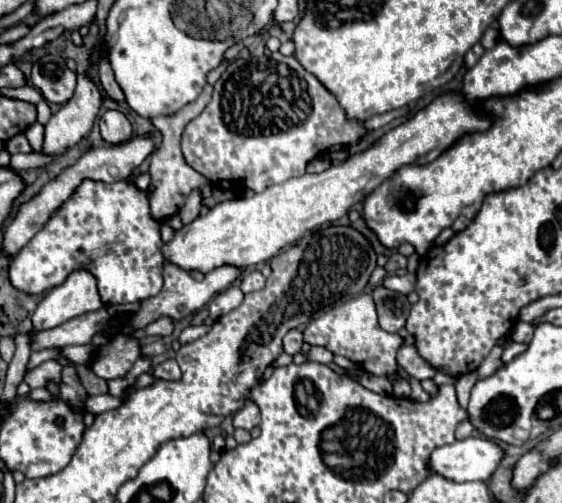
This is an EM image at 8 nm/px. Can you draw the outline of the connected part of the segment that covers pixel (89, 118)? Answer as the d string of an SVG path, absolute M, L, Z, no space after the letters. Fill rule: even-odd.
M77 76L77 88L75 88L73 98L69 102L65 102L61 106L61 110L55 112L45 126L45 140L43 140L41 154L55 158L55 156L61 156L65 150L73 148L93 128L93 122L95 122L95 116L97 116L101 104L103 104L103 94L99 92L99 88L87 76Z

